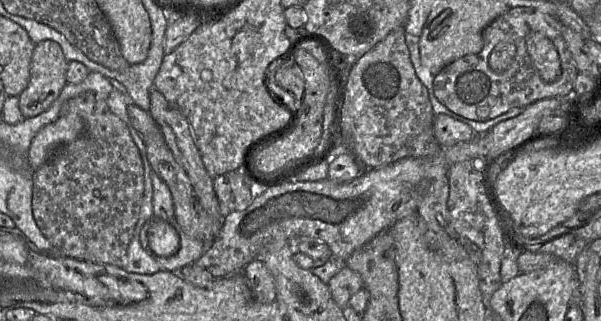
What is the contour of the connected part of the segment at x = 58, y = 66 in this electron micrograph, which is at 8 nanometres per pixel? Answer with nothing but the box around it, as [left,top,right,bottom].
[19,40,68,118]

